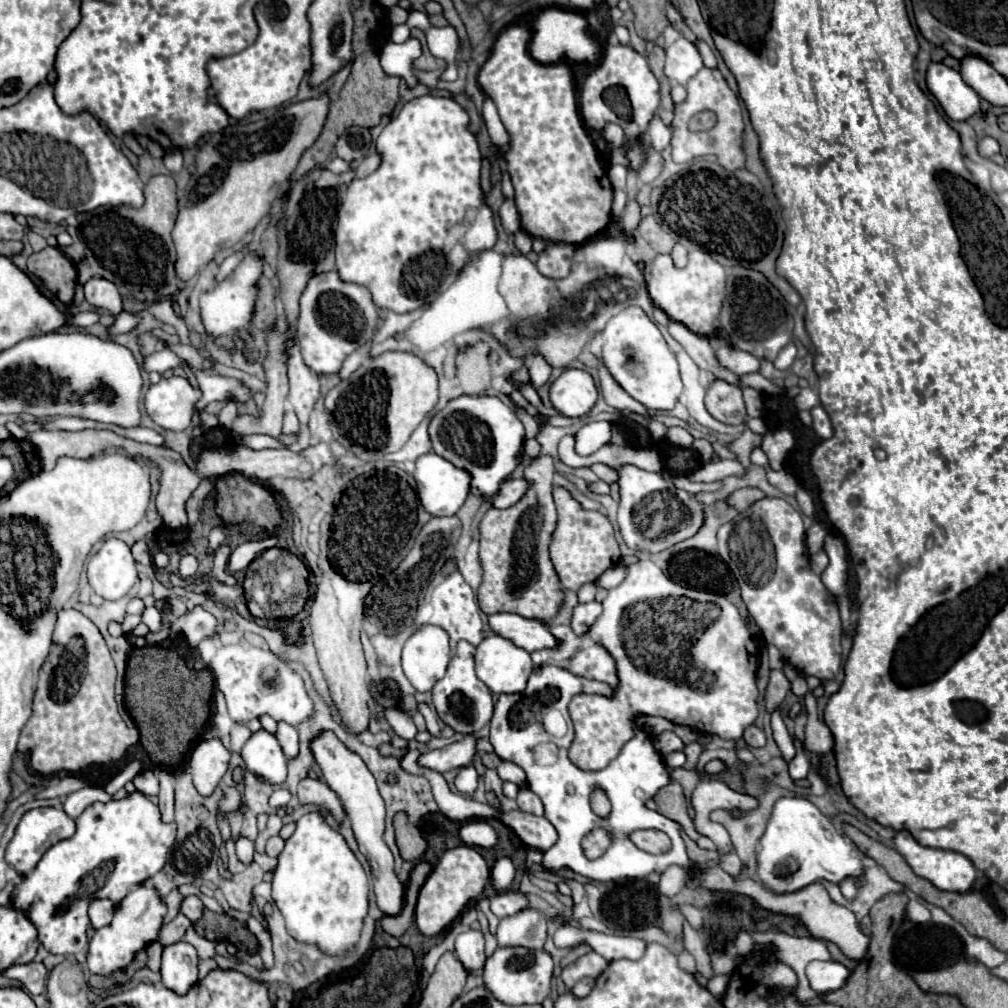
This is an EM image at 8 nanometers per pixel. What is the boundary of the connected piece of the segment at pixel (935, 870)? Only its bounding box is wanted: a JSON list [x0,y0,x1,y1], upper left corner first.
[894,830,976,892]

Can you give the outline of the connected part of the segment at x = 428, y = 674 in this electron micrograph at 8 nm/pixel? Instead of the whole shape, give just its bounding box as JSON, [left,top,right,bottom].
[402,624,450,692]

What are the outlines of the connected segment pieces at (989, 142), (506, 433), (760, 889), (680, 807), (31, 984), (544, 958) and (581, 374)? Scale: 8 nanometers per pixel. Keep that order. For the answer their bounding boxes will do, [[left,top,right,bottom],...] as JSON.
[[978,136,1000,158],[428,396,524,496],[700,866,870,960],[654,782,700,842],[2,962,48,994],[482,946,554,1006],[550,368,596,416]]

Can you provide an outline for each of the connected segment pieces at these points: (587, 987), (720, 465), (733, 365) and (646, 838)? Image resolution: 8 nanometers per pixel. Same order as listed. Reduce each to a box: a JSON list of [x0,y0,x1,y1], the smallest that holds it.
[[570,978,594,998],[686,460,744,482],[716,346,760,374],[630,830,670,854]]

